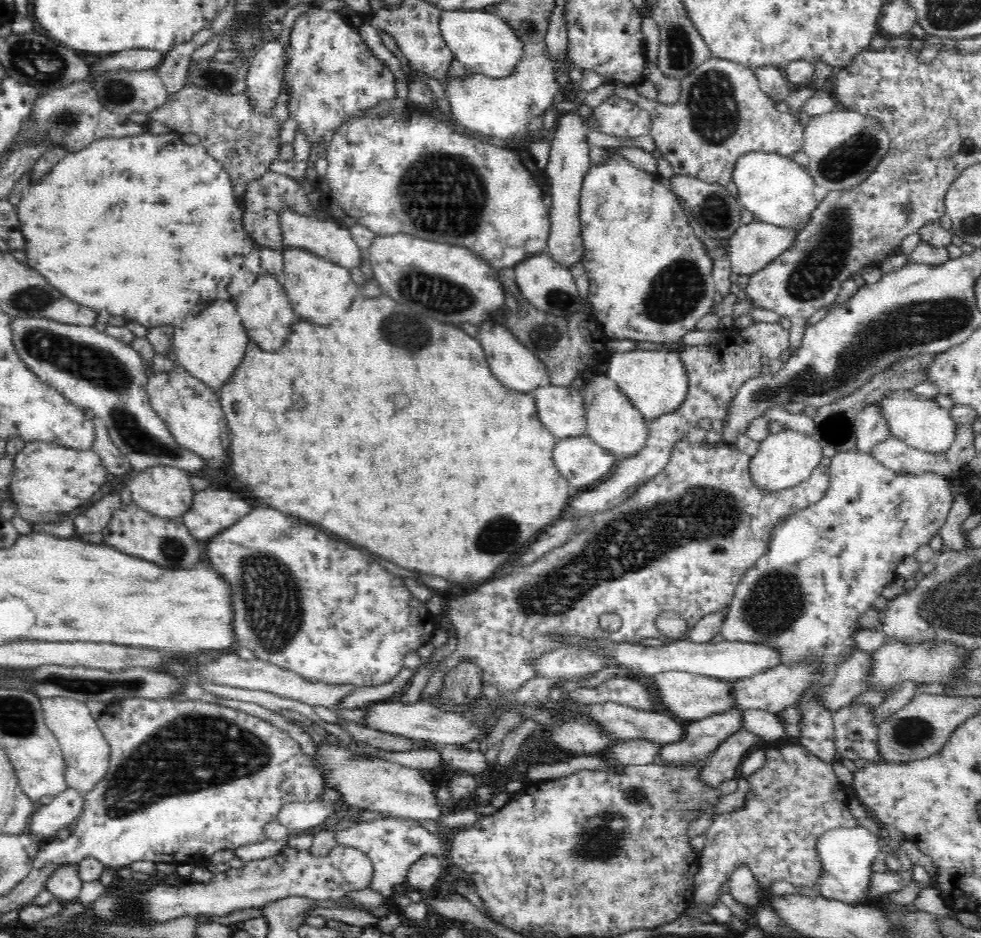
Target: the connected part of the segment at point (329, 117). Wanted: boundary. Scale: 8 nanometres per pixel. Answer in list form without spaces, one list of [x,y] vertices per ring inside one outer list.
[[[314,7],[300,15],[291,28],[289,42],[283,78],[288,86],[288,108],[291,117],[298,123],[298,131],[304,133],[311,143],[320,142],[326,146],[332,134],[345,121],[358,117],[382,100],[391,100],[396,96],[395,78],[390,69],[376,58],[358,29],[346,23],[339,12]]]

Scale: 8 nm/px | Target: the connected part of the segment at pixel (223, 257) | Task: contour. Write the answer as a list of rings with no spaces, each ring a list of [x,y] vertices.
[[[148,132],[139,136],[103,139],[91,143],[78,152],[68,153],[42,181],[38,184],[30,184],[24,189],[15,210],[26,242],[24,251],[28,258],[28,266],[44,275],[54,288],[58,288],[70,300],[84,304],[84,306],[90,306],[94,310],[104,310],[112,316],[132,318],[145,327],[171,325],[170,322],[174,318],[182,316],[184,310],[190,310],[200,300],[207,299],[204,296],[198,298],[198,294],[208,292],[208,298],[214,298],[218,294],[224,295],[226,286],[232,282],[232,277],[236,270],[244,264],[246,256],[258,248],[244,228],[244,202],[224,164],[210,156],[200,142],[197,145],[184,144],[180,142],[180,138],[176,134],[172,133],[158,134],[157,136]]]

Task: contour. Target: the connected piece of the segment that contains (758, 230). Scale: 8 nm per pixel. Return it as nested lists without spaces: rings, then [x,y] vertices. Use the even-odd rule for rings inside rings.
[[[752,221],[741,224],[728,239],[731,272],[751,275],[764,268],[792,244],[796,230],[778,228],[771,224]]]

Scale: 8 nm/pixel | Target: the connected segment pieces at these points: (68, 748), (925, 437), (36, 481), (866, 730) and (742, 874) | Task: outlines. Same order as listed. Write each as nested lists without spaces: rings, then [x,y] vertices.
[[[59,697],[42,699],[41,706],[44,723],[62,749],[67,787],[76,789],[82,794],[91,791],[106,774],[109,765],[109,748],[94,718],[90,715],[90,709],[84,702]]]
[[[908,390],[892,392],[882,403],[882,416],[886,417],[890,434],[897,436],[912,448],[925,454],[946,452],[954,442],[957,424],[950,411],[940,407],[934,398],[915,398]]]
[[[39,440],[28,441],[20,452],[16,452],[13,464],[15,470],[10,478],[8,491],[16,503],[17,514],[32,523],[52,522],[58,517],[70,514],[76,508],[94,504],[91,498],[94,498],[108,482],[108,472],[92,449],[81,451]]]
[[[853,704],[840,708],[838,713],[833,716],[833,745],[837,754],[842,758],[848,758],[852,761],[864,759],[868,762],[868,766],[876,763],[877,760],[877,731],[878,724],[874,722],[874,714],[870,711],[869,704]]]
[[[744,862],[736,864],[736,868],[729,874],[727,878],[728,886],[730,886],[730,894],[740,903],[749,906],[749,908],[756,908],[760,904],[760,896],[762,891],[752,869],[750,869]]]

